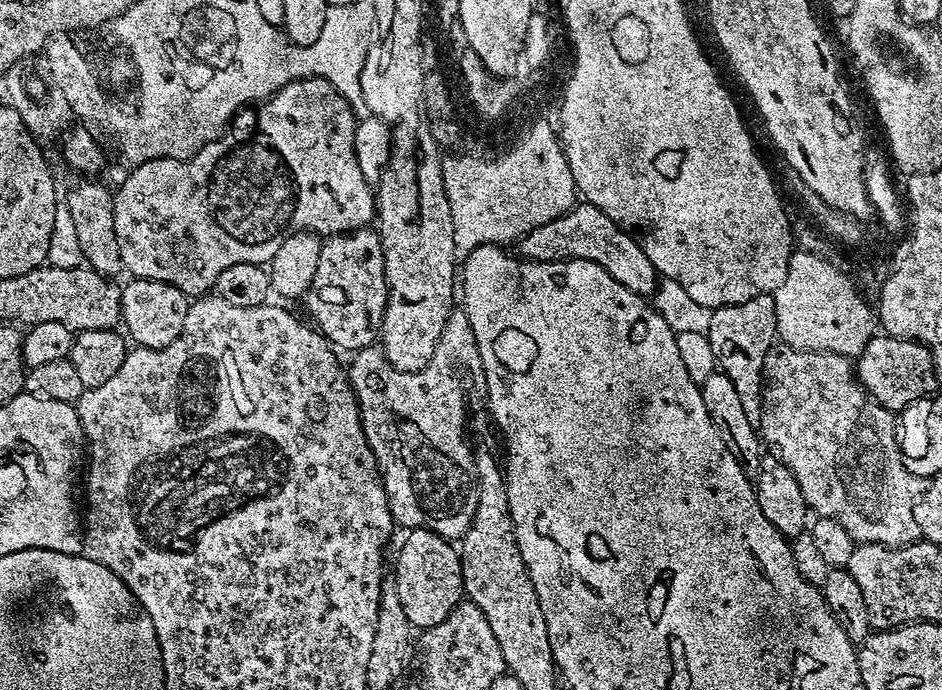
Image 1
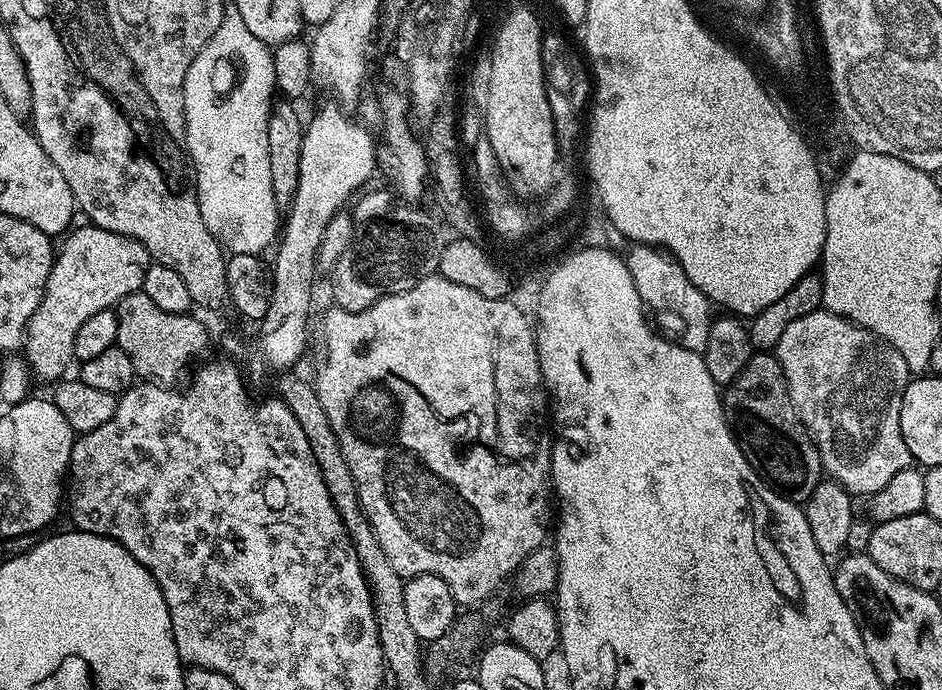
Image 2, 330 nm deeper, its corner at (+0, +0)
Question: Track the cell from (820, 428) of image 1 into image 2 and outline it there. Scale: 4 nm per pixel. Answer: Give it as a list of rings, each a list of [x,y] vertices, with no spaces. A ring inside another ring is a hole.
[[[821,310],[790,322],[782,338],[778,338],[774,355],[782,366],[796,413],[818,446],[824,472],[853,497],[870,498],[882,490],[882,486],[886,486],[894,474],[913,467],[914,461],[910,450],[906,450],[900,425],[902,394],[908,385],[910,373],[898,350],[891,348],[885,340],[879,340],[870,330],[838,314]]]

